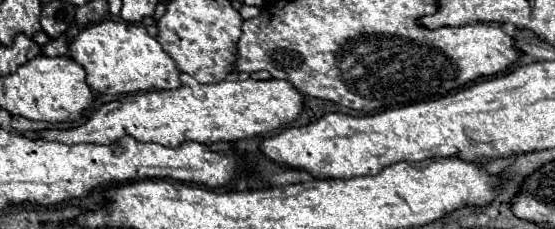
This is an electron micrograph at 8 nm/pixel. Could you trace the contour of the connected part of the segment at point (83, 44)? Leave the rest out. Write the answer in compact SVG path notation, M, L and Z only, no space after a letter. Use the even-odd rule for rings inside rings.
M101 21L95 25L89 25L83 29L77 37L73 37L69 45L71 59L75 59L87 73L87 85L97 93L107 95L127 95L137 91L153 91L153 89L177 89L181 87L179 81L179 69L175 67L175 61L161 49L161 45L145 31L141 23L125 23L125 21Z

